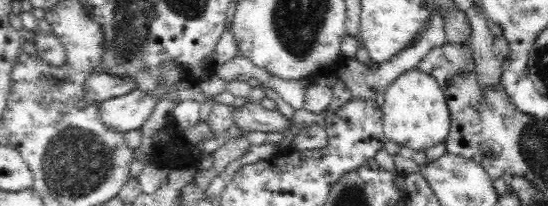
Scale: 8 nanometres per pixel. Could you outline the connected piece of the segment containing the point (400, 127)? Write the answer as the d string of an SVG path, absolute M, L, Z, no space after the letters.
M419 66L405 70L384 91L381 109L384 136L416 151L427 150L433 144L445 141L450 124L446 103L446 95L432 75L419 69Z

